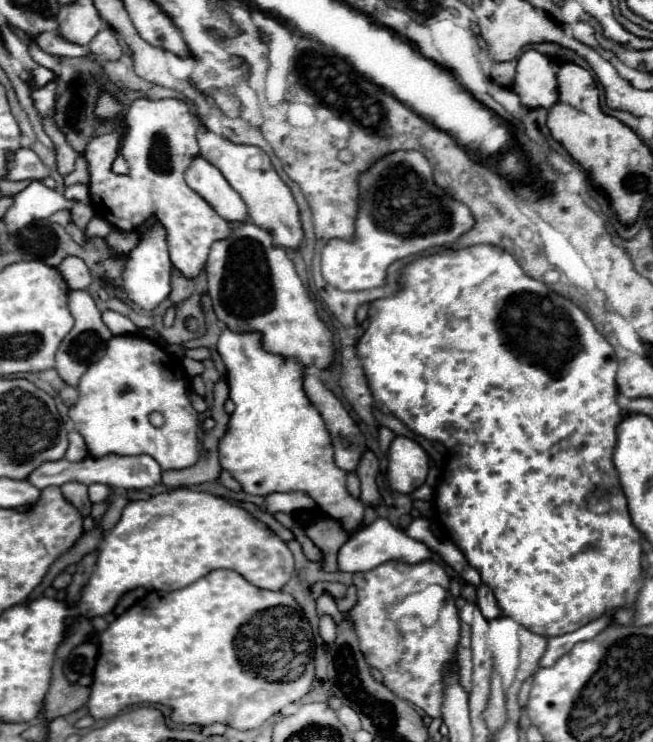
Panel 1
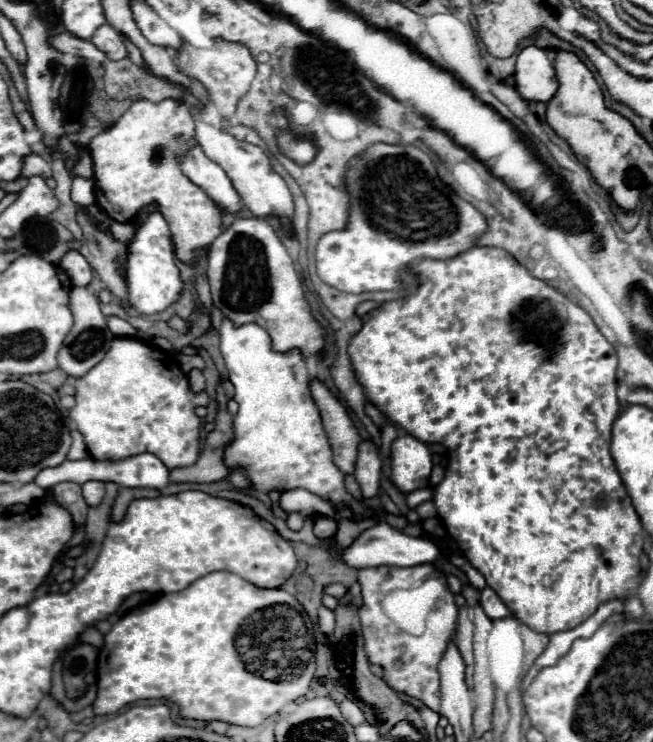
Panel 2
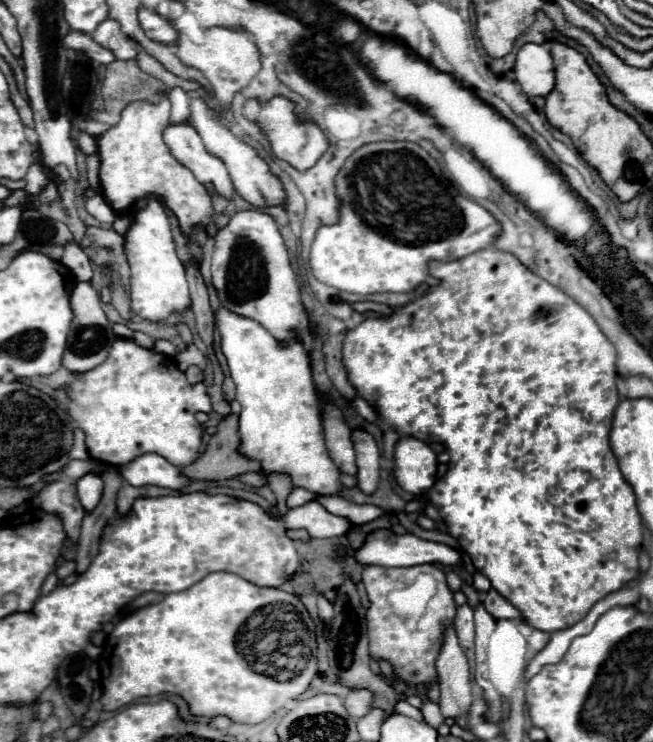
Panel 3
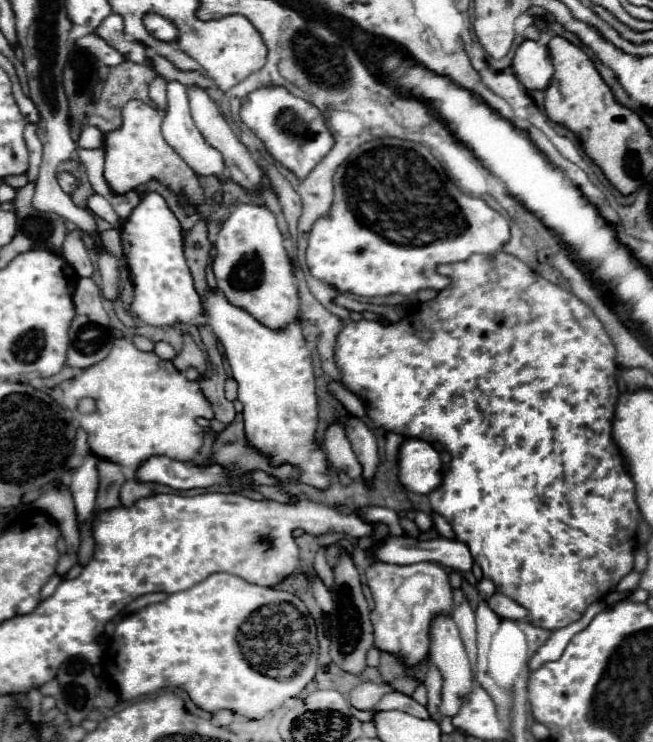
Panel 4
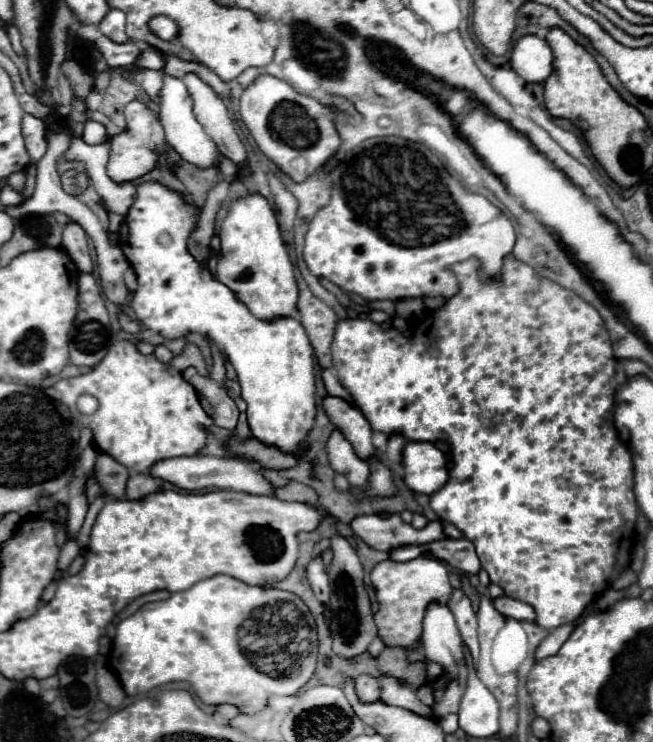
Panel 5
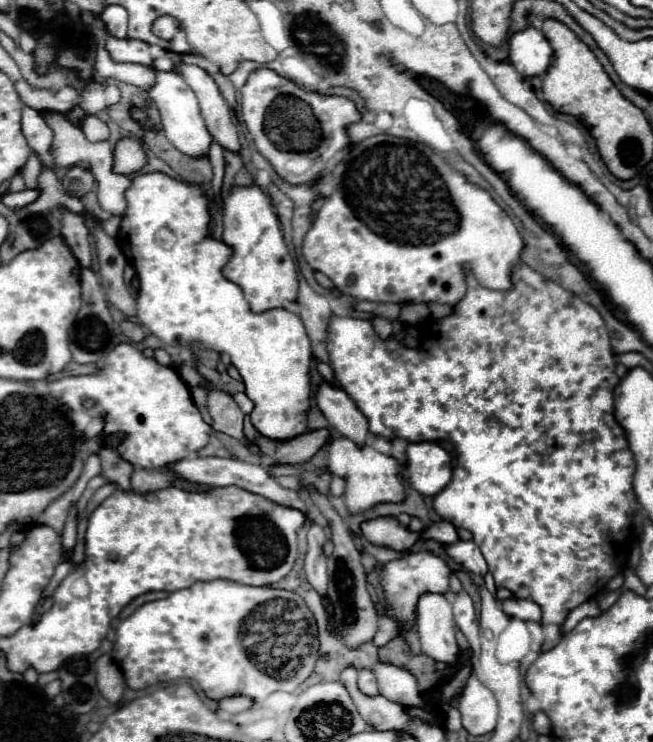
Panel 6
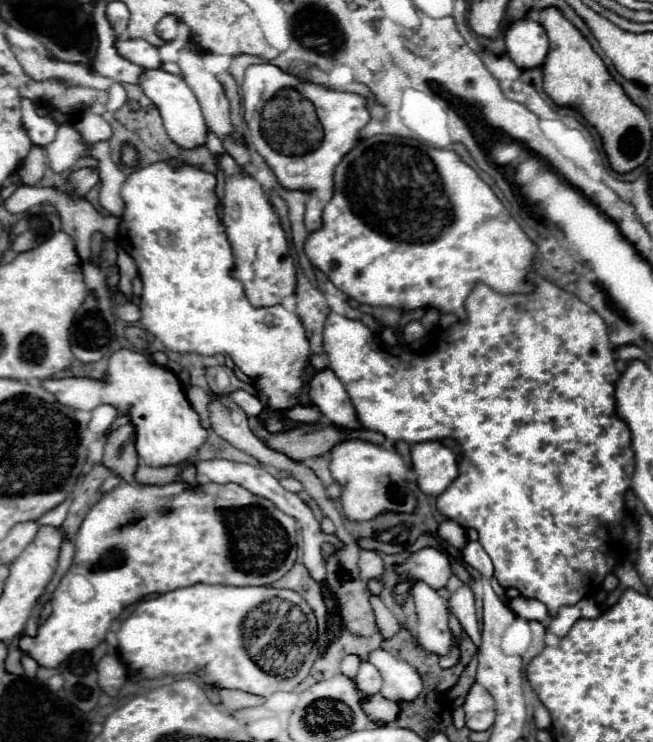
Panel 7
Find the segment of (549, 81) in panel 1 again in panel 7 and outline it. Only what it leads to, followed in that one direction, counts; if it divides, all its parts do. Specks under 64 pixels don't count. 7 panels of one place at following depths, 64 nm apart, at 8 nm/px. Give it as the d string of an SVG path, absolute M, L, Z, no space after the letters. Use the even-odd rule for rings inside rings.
M532 18L510 22L504 40L506 40L508 56L518 68L542 66L550 48L544 28L540 26L540 22Z

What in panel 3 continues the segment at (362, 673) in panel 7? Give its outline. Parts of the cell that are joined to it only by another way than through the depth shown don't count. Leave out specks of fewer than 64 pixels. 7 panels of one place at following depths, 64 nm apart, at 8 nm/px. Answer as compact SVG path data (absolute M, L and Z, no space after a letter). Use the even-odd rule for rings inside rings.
M358 688L358 690L352 690L348 696L346 696L346 710L356 716L356 718L362 718L368 714L370 706L372 706L372 692L368 688Z

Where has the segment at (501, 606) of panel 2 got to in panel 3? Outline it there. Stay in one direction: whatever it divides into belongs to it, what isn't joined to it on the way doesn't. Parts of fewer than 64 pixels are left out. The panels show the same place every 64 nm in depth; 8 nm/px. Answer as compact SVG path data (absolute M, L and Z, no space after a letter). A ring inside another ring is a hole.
M494 588L484 596L482 600L484 608L494 616L494 618L522 618L522 614L518 612L518 608L514 608L514 604L510 604L504 596L500 596Z

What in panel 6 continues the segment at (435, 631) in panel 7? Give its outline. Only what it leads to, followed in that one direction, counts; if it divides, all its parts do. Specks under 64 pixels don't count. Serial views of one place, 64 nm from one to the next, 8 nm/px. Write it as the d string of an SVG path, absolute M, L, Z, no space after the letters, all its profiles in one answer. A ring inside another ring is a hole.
M424 592L418 598L416 614L422 652L434 660L454 666L454 662L458 662L460 648L454 636L452 604L442 594Z

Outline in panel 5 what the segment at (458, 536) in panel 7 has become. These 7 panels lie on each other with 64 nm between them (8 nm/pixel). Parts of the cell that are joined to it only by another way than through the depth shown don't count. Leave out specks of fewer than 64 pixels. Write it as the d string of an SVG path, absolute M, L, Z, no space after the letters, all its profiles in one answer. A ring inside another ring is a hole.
M400 514L392 516L358 516L352 522L354 534L358 534L366 544L370 544L376 550L390 552L400 546L420 546L430 544L434 540L448 538L444 534L444 526L440 520L428 522L422 530L412 528L410 524L404 524Z

